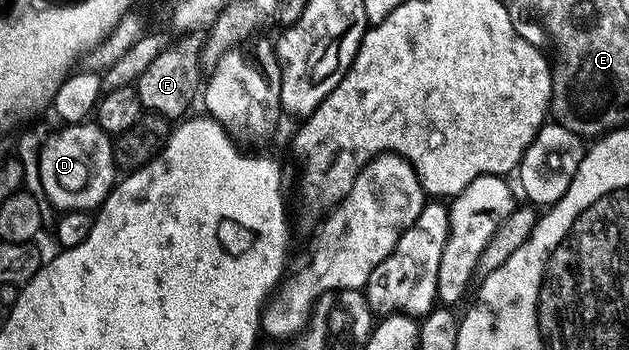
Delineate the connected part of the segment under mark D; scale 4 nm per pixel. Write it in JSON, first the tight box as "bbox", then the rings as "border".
{"bbox":[37,120,116,212],"border":[[[87,120],[77,124],[66,124],[59,134],[54,134],[37,151],[39,176],[43,182],[45,201],[54,205],[58,212],[68,210],[97,211],[103,200],[116,185],[116,167],[114,165],[114,143],[111,135],[103,132],[93,121]]]}

